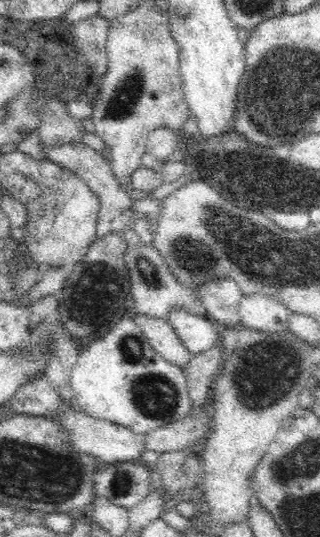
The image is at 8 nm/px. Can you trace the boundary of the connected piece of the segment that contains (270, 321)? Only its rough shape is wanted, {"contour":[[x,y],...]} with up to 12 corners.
{"contour":[[257,294],[241,300],[242,326],[276,335],[289,331],[290,312]]}

